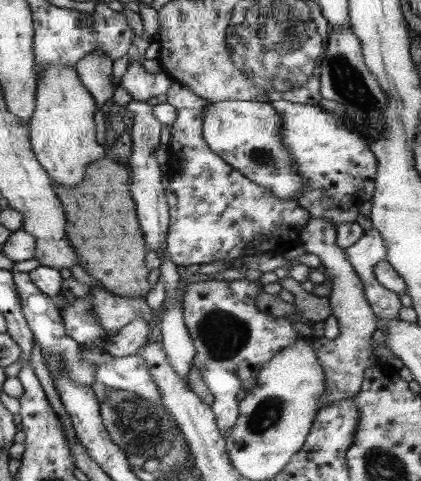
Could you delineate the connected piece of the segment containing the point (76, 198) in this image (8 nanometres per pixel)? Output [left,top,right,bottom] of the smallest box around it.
[52,156,152,298]

